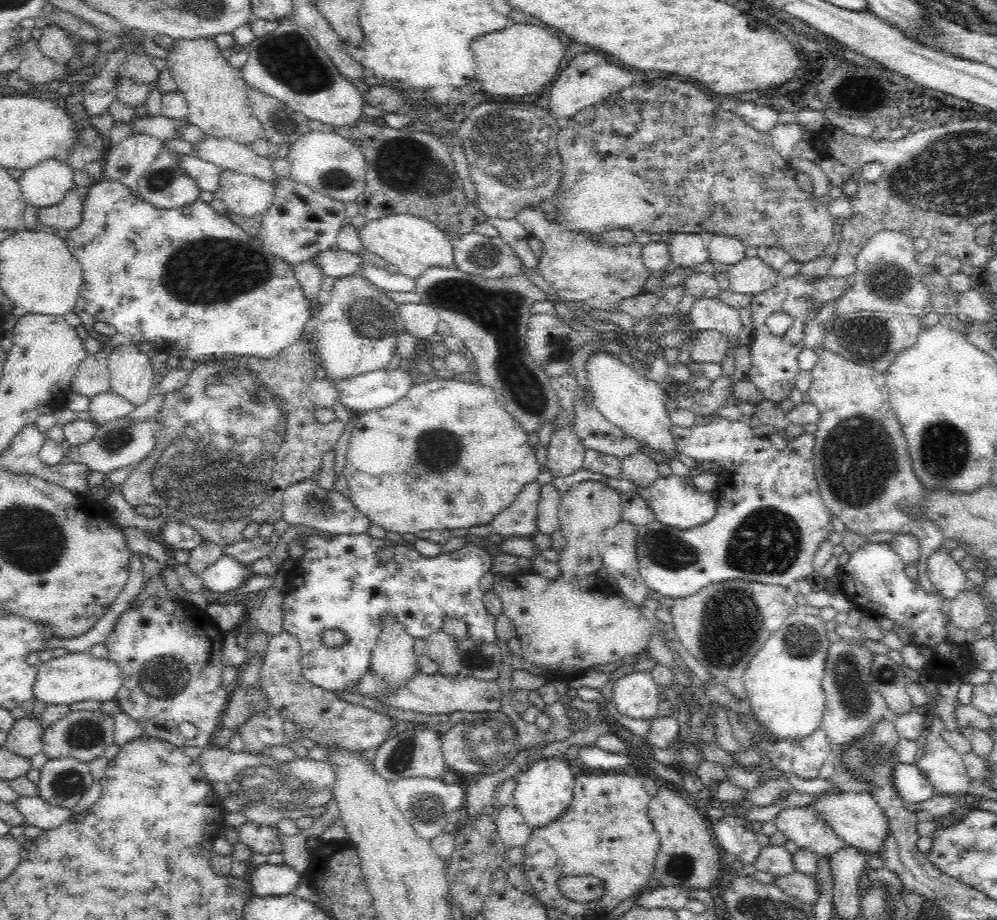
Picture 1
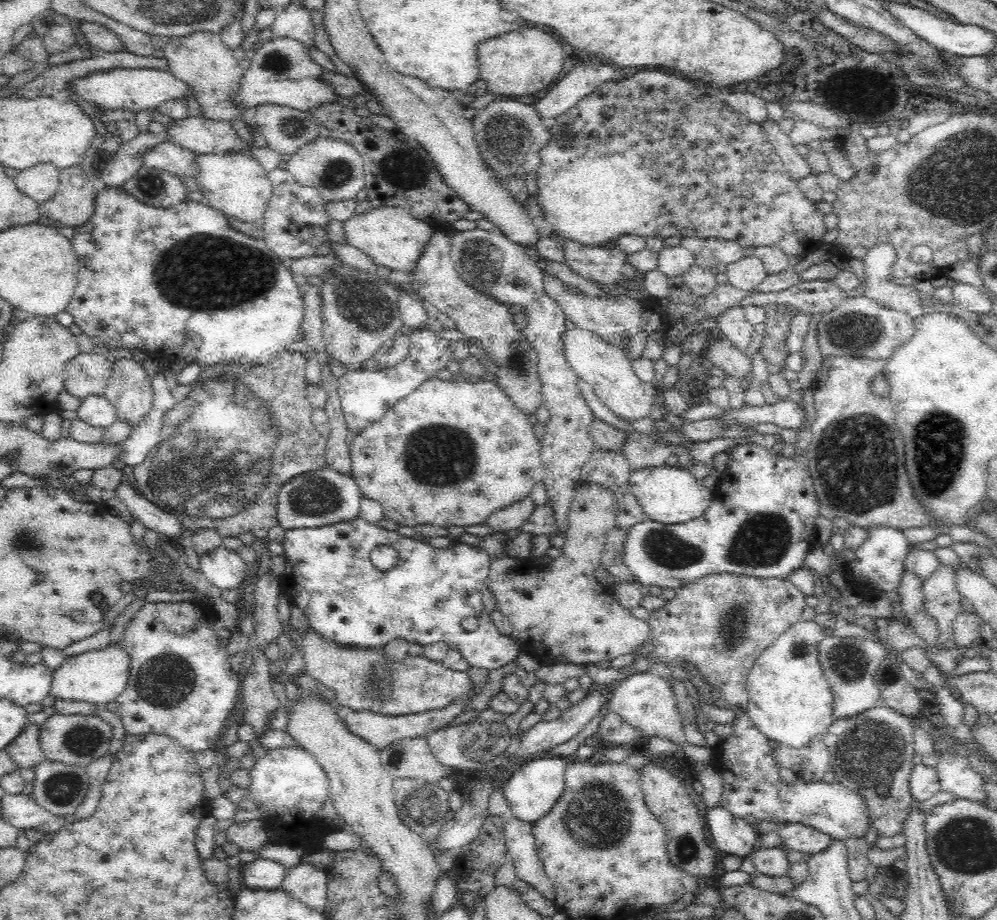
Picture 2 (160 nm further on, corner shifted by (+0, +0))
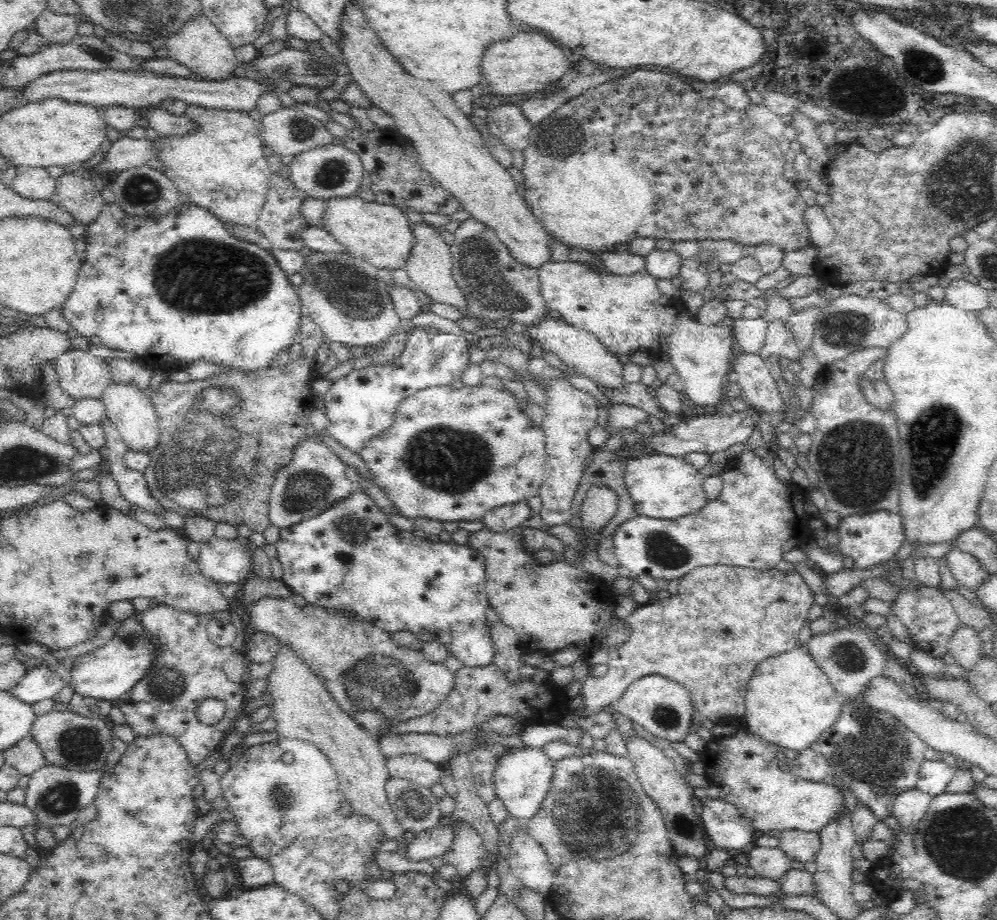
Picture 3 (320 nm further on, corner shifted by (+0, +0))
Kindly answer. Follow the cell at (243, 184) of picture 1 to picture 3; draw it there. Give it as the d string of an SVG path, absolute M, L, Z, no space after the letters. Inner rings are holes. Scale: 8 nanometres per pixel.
M188 105L185 115L196 125L192 132L174 136L157 134L152 140L155 158L164 165L164 171L160 172L174 181L178 194L188 195L190 202L210 211L222 223L253 226L264 206L272 176L267 158L262 151L264 142L260 121L252 119L250 112L246 110L206 109L195 105Z

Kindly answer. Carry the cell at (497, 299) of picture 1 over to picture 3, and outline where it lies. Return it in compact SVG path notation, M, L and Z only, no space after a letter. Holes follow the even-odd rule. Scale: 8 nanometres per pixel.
M410 222L410 229L412 229L412 235L414 235L414 244L412 244L403 269L409 276L412 286L425 292L434 303L452 304L463 313L466 310L466 303L464 303L464 295L458 290L458 285L456 285L452 274L450 245L444 243L440 231L432 224Z

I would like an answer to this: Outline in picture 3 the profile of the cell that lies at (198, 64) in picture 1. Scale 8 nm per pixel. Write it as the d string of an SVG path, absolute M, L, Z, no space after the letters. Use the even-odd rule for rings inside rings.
M196 14L184 27L166 38L167 58L184 65L192 73L201 76L204 81L226 81L230 74L235 72L239 61L236 59L235 50L224 39L206 16Z

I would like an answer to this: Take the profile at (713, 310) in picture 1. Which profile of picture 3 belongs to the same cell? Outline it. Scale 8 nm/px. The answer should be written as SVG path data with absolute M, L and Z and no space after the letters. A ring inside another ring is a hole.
M739 318L733 325L733 335L740 352L758 355L766 340L766 331L770 321L764 318L746 320Z

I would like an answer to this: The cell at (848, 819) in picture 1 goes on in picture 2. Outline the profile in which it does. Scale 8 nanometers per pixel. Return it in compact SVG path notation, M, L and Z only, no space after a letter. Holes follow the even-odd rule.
M737 710L732 724L733 731L714 749L714 770L722 777L723 794L720 806L734 816L743 818L756 827L760 822L800 823L812 827L836 840L850 836L864 836L871 820L863 799L844 785L835 781L828 783L804 782L796 779L787 783L780 777L780 769L774 758L769 739L752 724L748 715Z

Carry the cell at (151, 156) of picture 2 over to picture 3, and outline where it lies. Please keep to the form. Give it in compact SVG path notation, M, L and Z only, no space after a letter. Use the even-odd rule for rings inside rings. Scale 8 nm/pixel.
M129 136L115 141L108 156L99 163L99 174L112 177L120 172L147 164L155 158L154 145L148 139L132 139Z

